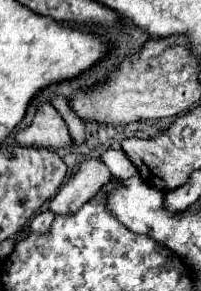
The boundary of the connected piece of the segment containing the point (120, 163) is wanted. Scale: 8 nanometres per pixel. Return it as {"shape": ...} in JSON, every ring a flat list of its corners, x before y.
{"shape":[[106,151,106,153,102,153,102,161,120,179,130,179,130,177,138,175,138,169,134,169,134,165,128,161,128,157,122,155,120,151]]}

